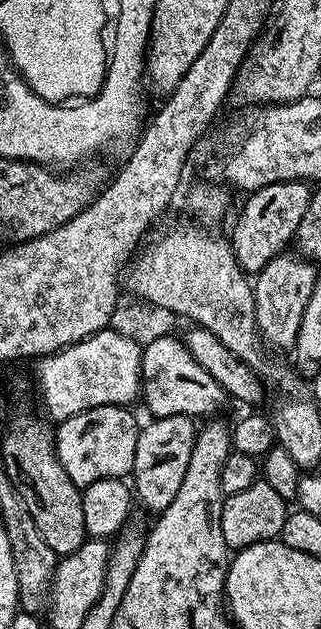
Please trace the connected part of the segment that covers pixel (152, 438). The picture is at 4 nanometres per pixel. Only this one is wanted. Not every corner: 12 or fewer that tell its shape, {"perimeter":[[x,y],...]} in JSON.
{"perimeter":[[148,420],[131,473],[151,515],[177,499],[197,421]]}

